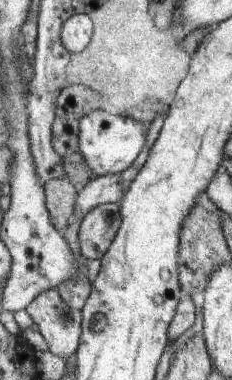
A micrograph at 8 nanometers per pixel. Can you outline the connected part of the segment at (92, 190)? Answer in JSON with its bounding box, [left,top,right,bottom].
[75,174,126,219]

